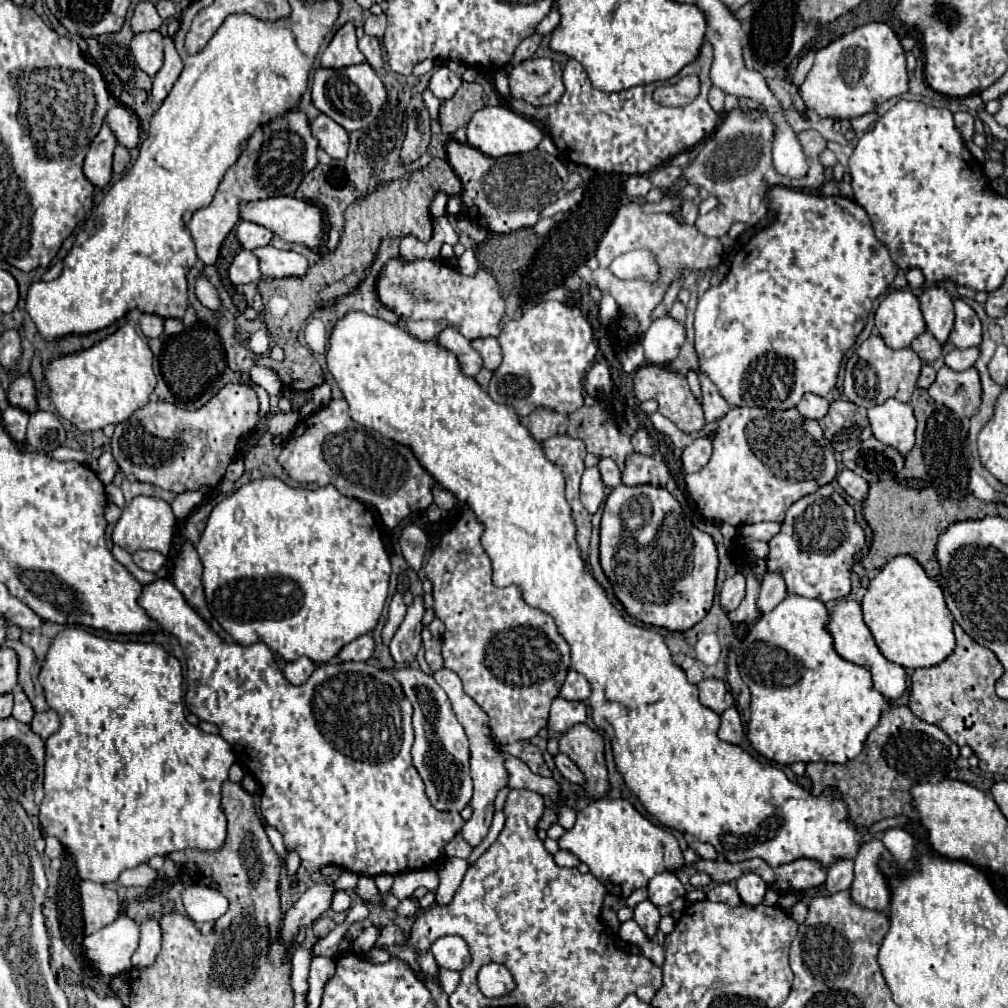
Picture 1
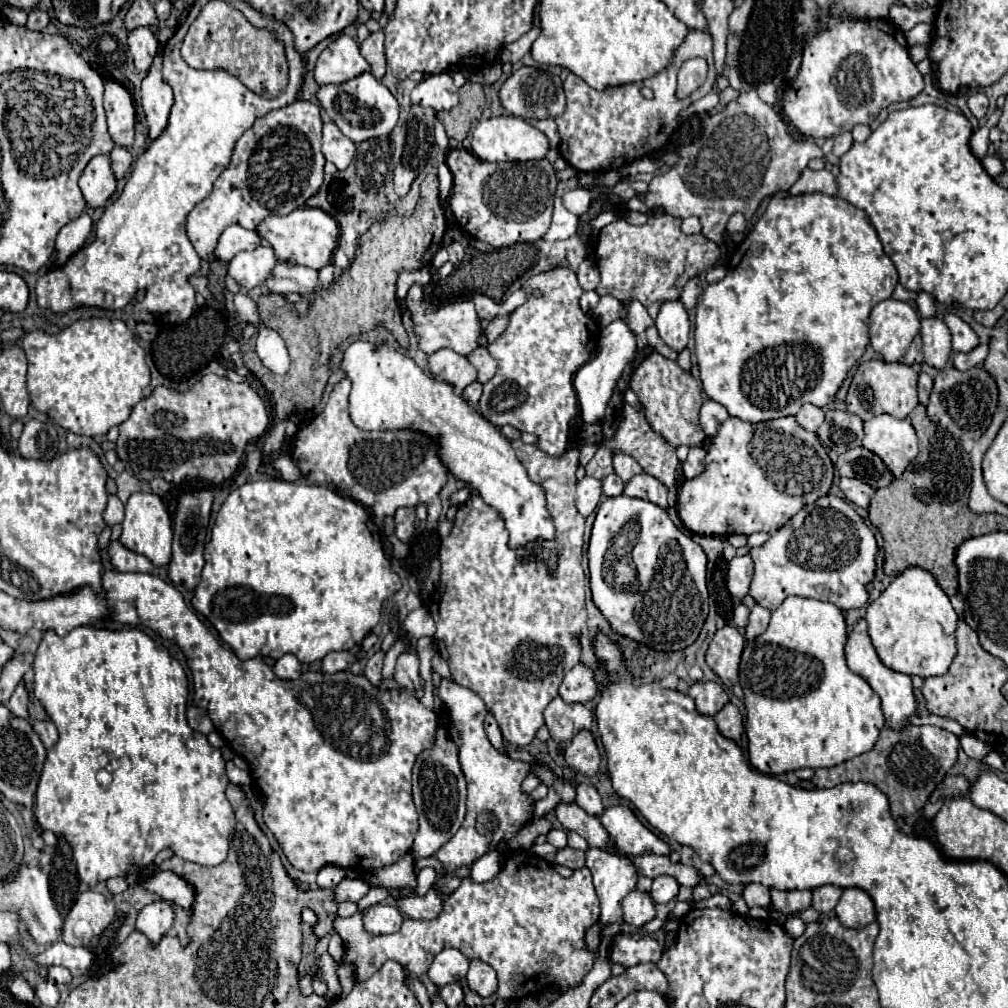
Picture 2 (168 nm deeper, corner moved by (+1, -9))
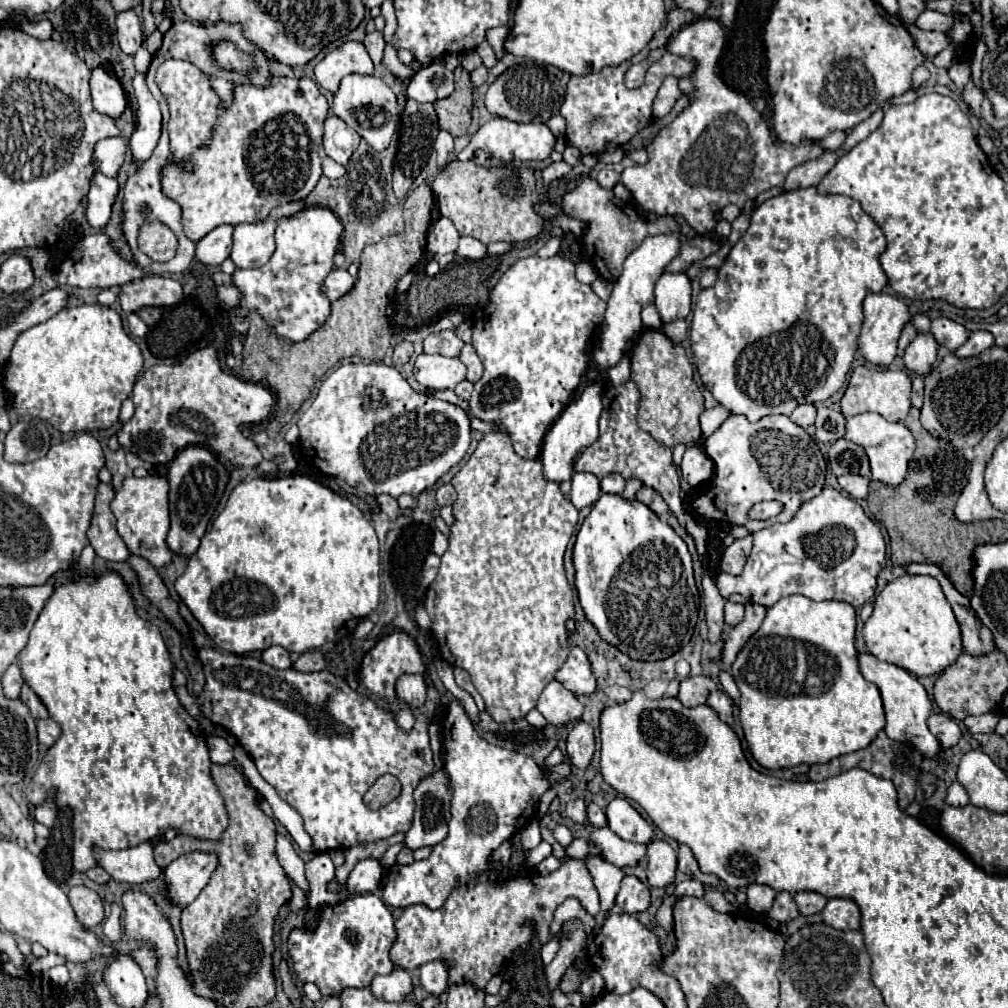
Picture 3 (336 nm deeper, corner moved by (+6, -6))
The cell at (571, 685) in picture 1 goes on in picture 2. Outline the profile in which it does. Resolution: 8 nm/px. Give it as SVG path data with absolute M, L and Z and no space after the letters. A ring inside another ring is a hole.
M577 663L561 681L559 695L567 703L587 703L599 695L599 687L595 683L595 671L583 663Z

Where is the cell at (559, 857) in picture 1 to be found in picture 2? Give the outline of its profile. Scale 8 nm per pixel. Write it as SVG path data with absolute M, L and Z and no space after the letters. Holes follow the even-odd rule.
M565 847L565 849L559 849L559 851L557 851L555 861L557 861L559 865L569 867L569 869L581 869L581 867L585 865L585 853L579 851L579 849Z

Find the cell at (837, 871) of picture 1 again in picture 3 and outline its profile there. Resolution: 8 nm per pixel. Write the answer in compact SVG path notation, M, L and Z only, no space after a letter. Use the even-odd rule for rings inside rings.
M798 892L798 894L794 896L794 900L796 900L796 904L798 904L798 908L800 908L800 912L802 912L804 916L822 912L822 908L824 908L826 902L828 902L828 900L826 900L822 894L818 894L818 892Z

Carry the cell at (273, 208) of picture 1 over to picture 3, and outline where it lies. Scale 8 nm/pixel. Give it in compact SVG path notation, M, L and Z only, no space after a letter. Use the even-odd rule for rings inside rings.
M322 206L304 208L292 216L284 216L276 222L276 252L270 262L250 272L236 270L234 284L242 290L240 306L256 310L264 320L274 326L276 334L284 340L300 342L308 338L330 312L330 300L320 292L324 276L332 270L336 246L340 242L340 220Z

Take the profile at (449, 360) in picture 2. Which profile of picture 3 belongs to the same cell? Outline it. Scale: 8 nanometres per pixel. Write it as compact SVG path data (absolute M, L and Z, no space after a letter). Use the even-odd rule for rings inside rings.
M420 354L414 364L414 376L420 384L434 390L454 390L466 378L466 366L458 358L440 354Z

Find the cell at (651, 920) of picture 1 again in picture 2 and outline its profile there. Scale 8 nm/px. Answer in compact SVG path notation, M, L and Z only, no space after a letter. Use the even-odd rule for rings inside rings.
M639 889L631 891L623 899L623 917L625 917L625 923L633 927L643 927L647 921L651 921L655 917L655 903L651 895Z

